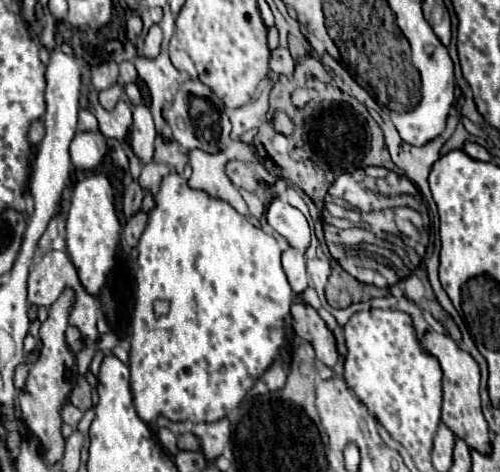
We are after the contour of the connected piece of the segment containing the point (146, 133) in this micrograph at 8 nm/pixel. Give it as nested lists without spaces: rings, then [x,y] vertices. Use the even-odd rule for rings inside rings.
[[[145,105],[133,107],[133,131],[131,131],[131,149],[137,155],[141,165],[151,163],[153,159],[153,141],[157,129],[153,125],[151,111]]]

